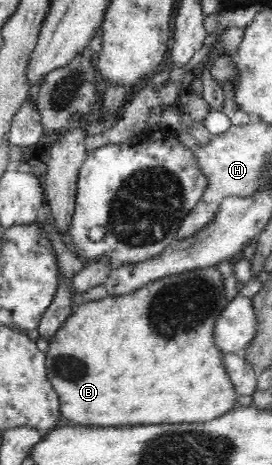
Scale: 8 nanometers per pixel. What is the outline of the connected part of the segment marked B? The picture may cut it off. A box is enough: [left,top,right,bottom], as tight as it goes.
[44,267,242,427]

